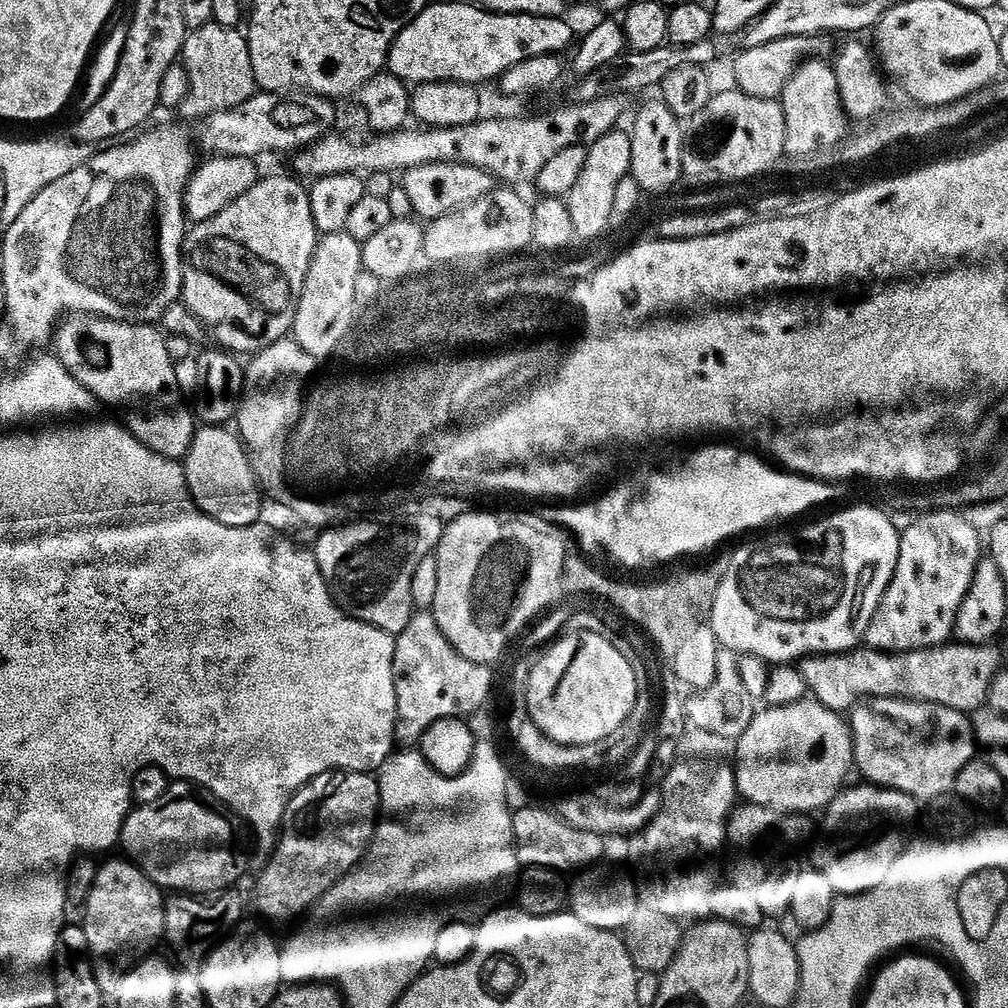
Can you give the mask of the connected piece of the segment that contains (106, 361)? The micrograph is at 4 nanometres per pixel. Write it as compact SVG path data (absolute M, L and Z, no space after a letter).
M74 312L61 319L54 333L54 352L64 369L87 392L91 392L101 405L109 404L112 408L120 408L128 431L137 436L147 448L168 460L183 461L192 448L198 424L194 419L193 409L184 405L186 396L178 386L176 362L170 356L165 337L165 333L160 333L151 323L137 324L111 320L106 316L94 316L91 312Z

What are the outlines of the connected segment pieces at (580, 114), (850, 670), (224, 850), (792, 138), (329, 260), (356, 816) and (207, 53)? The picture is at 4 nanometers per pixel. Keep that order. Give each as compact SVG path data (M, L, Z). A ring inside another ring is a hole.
M608 94L599 100L591 100L583 107L556 108L553 112L546 113L545 116L520 116L517 120L487 120L487 118L475 120L473 124L468 124L468 164L490 173L497 181L507 182L512 186L519 185L519 180L535 181L542 166L546 166L550 158L562 154L566 146L575 144L591 146L601 136L613 131L612 120L620 116L620 104L616 100L619 99L615 95Z
M949 642L917 652L877 652L861 646L829 656L805 656L798 667L806 678L811 699L841 714L851 713L865 700L917 700L965 714L975 714L987 705L990 686L1002 670L995 647Z
M172 782L168 785L168 793L166 798L158 798L158 802L150 802L149 804L141 804L133 807L129 812L124 829L120 835L120 844L124 848L123 855L131 860L136 867L142 869L150 879L160 887L161 890L167 890L172 894L187 894L189 896L211 897L213 894L227 892L235 889L236 884L248 872L248 860L244 857L244 840L236 833L237 821L234 819L232 811L218 798L214 798L212 793L201 790L197 785L191 782Z
M809 58L800 64L795 74L788 79L787 85L780 97L783 106L783 116L786 118L786 142L784 151L790 156L813 155L821 147L832 147L847 134L850 122L844 104L841 102L841 92L838 90L836 71L831 63L821 58Z
M346 230L329 232L317 239L310 270L306 270L306 282L302 286L296 321L292 323L291 330L291 335L308 354L317 358L331 357L346 338L358 319L355 290L357 279L363 272L364 249L361 241L350 238Z
M363 770L329 772L301 788L286 810L282 835L277 839L275 850L267 857L268 865L256 884L257 910L268 920L292 920L315 909L321 898L363 860L380 815L379 779Z
M213 22L191 29L184 38L182 63L188 75L188 93L178 112L188 120L200 122L216 112L242 106L258 91L247 35L240 28L229 28L227 23Z

